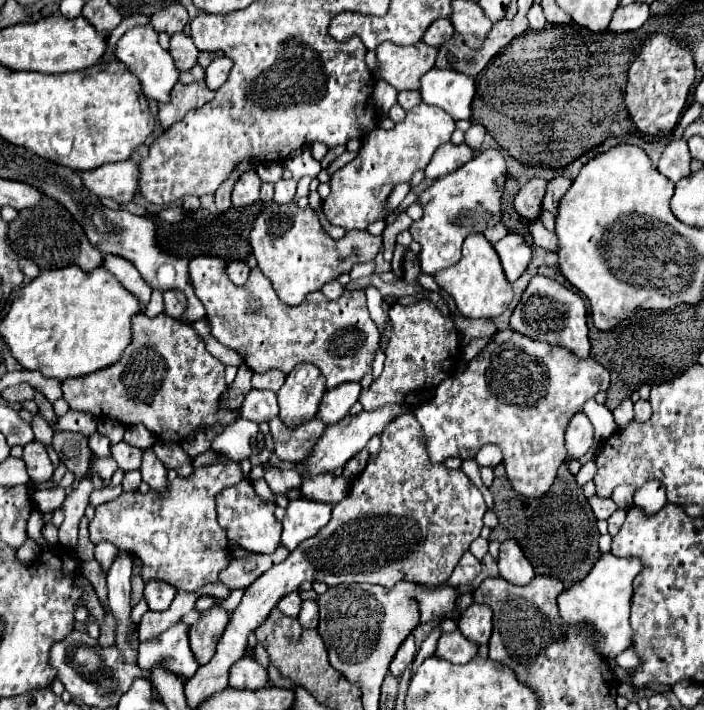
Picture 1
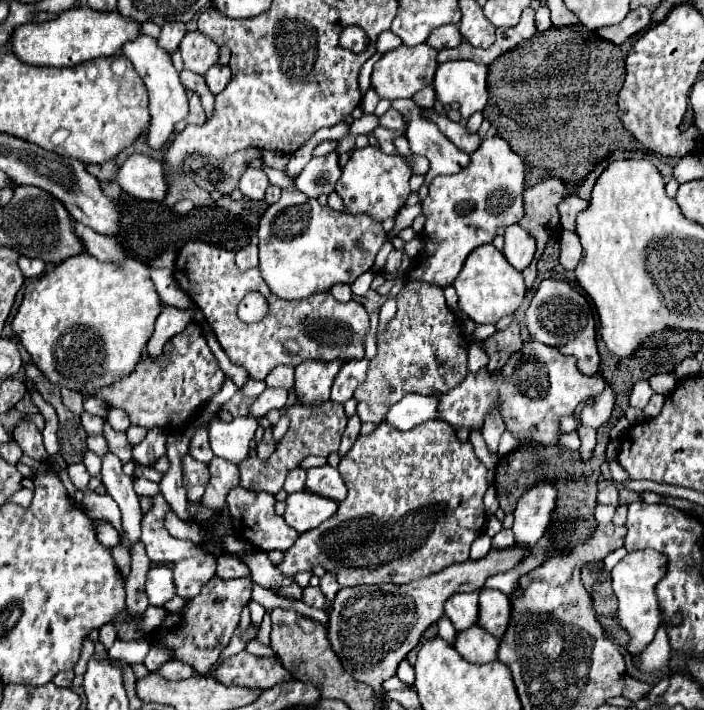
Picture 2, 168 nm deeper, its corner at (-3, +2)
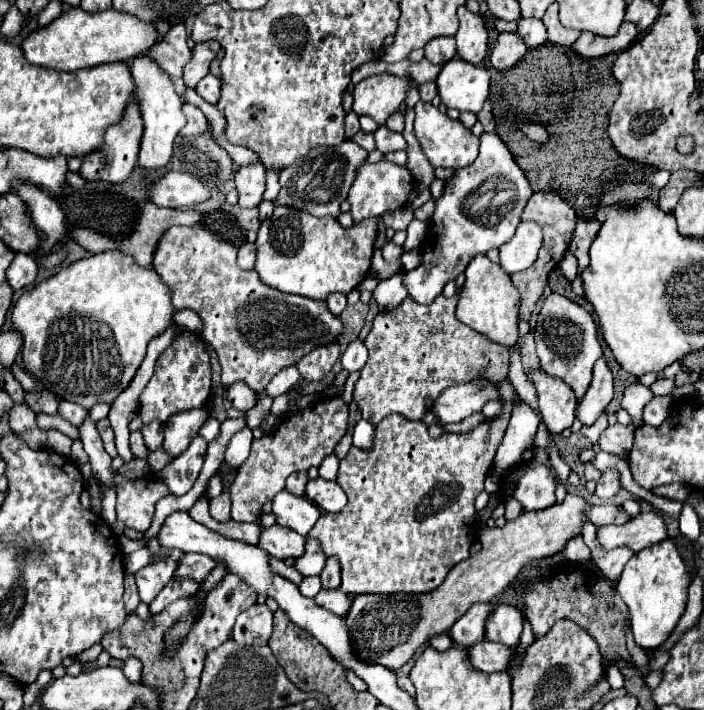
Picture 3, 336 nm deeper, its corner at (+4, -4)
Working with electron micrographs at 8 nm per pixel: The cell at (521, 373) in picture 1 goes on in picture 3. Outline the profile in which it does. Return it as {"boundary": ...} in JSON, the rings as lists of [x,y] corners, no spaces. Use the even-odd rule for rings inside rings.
{"boundary":[[[543,369],[527,371],[527,379],[535,385],[539,413],[551,433],[561,433],[571,427],[575,421],[577,397],[565,381],[559,377],[547,375]]]}

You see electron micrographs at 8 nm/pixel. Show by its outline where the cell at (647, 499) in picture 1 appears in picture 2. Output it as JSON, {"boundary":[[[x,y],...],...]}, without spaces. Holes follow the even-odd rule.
{"boundary":[[[608,485],[606,489],[602,489],[600,493],[598,493],[598,501],[600,503],[606,503],[606,505],[620,505],[618,503],[618,489],[614,487],[614,485]]]}

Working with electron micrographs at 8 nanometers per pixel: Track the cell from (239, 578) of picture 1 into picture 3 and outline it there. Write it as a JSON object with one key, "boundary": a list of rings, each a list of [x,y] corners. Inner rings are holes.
{"boundary":[[[187,553],[181,559],[181,565],[177,567],[175,575],[189,575],[191,579],[197,579],[199,583],[205,583],[209,573],[215,569],[215,561],[209,559],[209,555],[197,555],[197,553]]]}

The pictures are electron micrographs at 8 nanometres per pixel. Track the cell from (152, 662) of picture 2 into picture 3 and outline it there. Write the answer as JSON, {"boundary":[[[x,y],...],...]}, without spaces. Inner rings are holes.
{"boundary":[[[129,657],[125,661],[123,673],[125,673],[125,677],[129,681],[141,681],[141,677],[143,677],[143,665],[141,665],[141,661],[137,657]]]}

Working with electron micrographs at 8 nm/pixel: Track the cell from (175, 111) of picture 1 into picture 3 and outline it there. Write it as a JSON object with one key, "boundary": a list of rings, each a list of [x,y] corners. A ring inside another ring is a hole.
{"boundary":[[[183,105],[183,113],[187,117],[187,125],[181,129],[181,137],[193,137],[193,135],[201,135],[207,127],[207,119],[203,115],[203,111],[195,105]]]}

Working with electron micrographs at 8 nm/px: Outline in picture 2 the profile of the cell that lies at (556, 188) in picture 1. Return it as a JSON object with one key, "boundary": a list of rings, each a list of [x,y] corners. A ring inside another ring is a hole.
{"boundary":[[[568,195],[568,197],[560,203],[560,221],[562,221],[562,227],[576,231],[576,217],[578,217],[578,213],[582,213],[586,207],[588,207],[588,201],[580,199],[578,195]]]}

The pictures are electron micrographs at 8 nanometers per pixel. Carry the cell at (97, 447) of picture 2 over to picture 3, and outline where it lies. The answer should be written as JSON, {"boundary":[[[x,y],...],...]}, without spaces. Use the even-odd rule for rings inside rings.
{"boundary":[[[37,413],[37,425],[41,429],[57,429],[61,433],[65,433],[67,437],[71,437],[73,441],[79,439],[79,429],[73,427],[69,421],[65,421],[61,415],[45,415],[45,413]]]}

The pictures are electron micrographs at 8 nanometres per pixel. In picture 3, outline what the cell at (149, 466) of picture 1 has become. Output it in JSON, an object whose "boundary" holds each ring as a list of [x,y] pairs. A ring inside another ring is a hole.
{"boundary":[[[149,423],[143,429],[143,437],[145,437],[145,445],[149,451],[157,451],[163,443],[163,435],[161,435],[161,423]]]}

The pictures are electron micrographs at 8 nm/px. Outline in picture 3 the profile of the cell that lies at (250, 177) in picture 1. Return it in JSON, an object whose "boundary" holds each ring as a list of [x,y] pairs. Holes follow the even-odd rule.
{"boundary":[[[261,163],[239,167],[235,173],[235,187],[241,207],[257,207],[265,191],[265,167]]]}

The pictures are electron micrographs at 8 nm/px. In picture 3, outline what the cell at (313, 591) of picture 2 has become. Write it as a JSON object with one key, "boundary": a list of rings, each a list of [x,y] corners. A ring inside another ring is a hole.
{"boundary":[[[321,589],[321,591],[313,597],[313,601],[315,601],[319,607],[323,607],[323,609],[335,613],[335,615],[341,615],[341,617],[345,615],[345,611],[349,611],[349,595],[345,595],[341,589],[335,589],[335,591]]]}

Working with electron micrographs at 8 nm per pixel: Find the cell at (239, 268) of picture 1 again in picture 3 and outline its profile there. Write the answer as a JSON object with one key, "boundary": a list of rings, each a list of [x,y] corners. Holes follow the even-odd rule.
{"boundary":[[[245,243],[239,247],[239,255],[237,255],[237,265],[241,269],[253,269],[255,263],[255,245],[253,243]]]}

